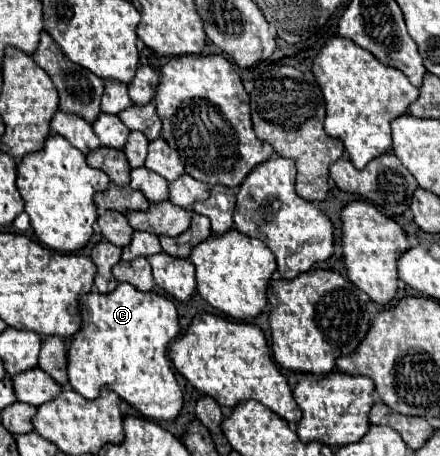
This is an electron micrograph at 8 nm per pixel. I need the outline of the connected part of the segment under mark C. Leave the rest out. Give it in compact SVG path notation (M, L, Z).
M129 283L109 293L89 293L81 299L83 327L69 343L69 383L85 399L97 399L101 387L115 391L143 417L173 421L181 413L183 393L167 357L169 345L179 337L179 317L171 299L143 293Z

